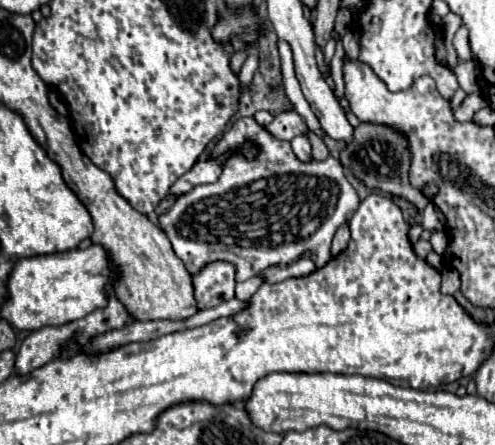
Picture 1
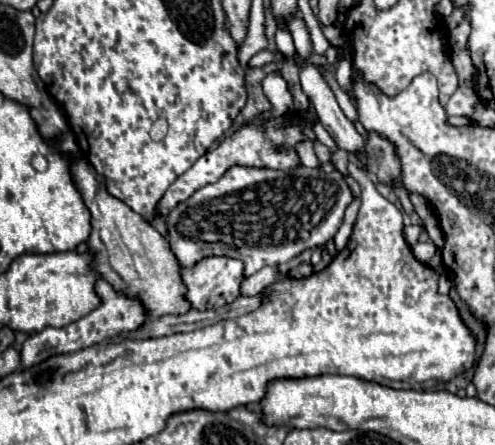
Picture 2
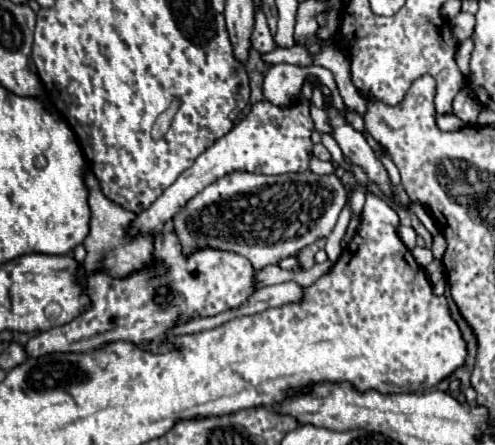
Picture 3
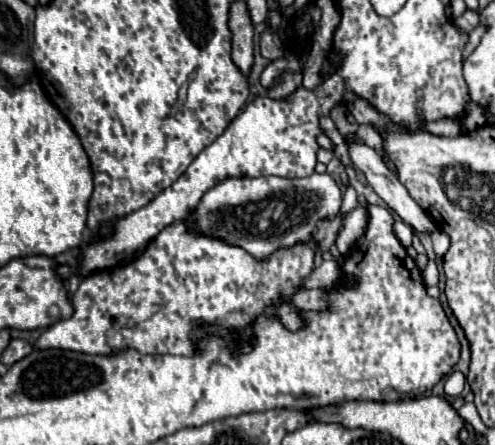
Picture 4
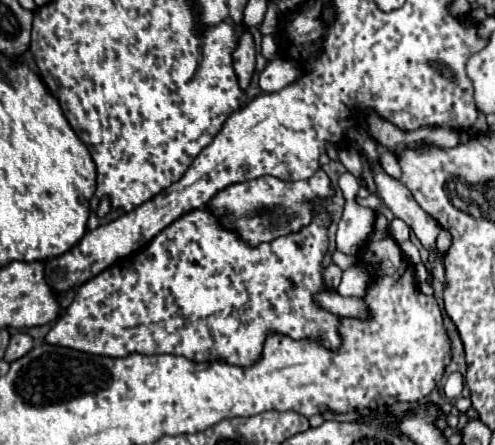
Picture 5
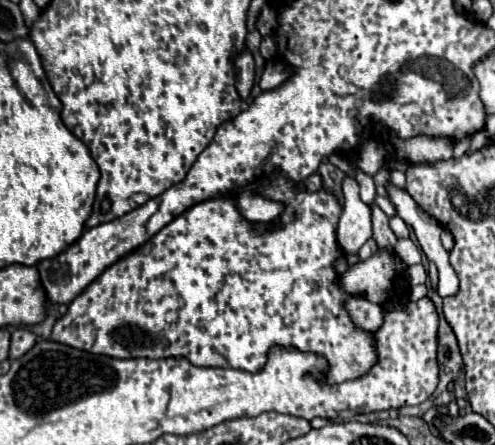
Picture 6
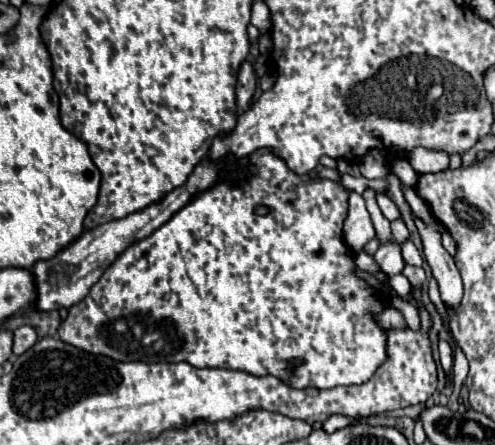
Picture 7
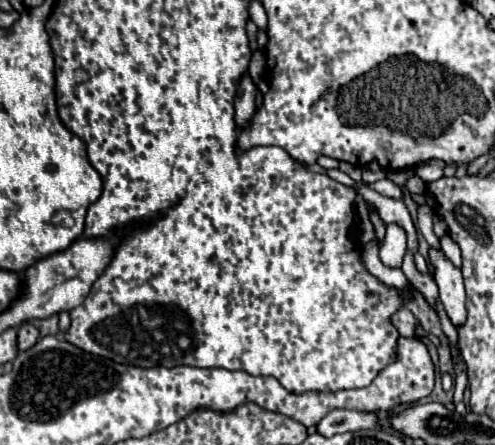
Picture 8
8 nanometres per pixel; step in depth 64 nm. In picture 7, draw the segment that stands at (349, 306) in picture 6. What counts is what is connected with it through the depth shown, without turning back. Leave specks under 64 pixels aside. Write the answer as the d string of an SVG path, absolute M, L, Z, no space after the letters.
M388 308L380 316L376 316L382 328L406 328L406 320L398 308Z

